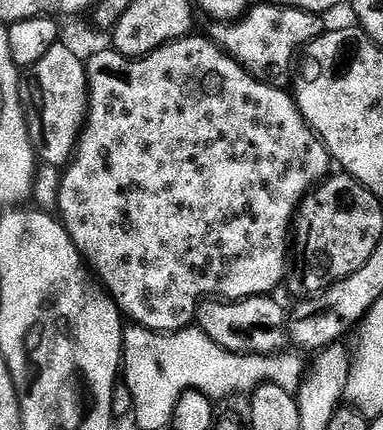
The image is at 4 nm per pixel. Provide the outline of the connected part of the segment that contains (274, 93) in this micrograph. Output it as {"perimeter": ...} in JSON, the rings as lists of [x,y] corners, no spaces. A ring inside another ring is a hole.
{"perimeter":[[[194,37],[167,42],[146,57],[136,59],[126,58],[113,48],[102,48],[89,56],[85,63],[88,113],[72,161],[65,167],[66,175],[58,186],[60,221],[97,281],[131,323],[164,334],[187,329],[195,321],[198,304],[203,300],[261,298],[275,293],[274,289],[286,274],[286,229],[290,226],[290,217],[294,210],[296,214],[296,207],[311,189],[310,177],[321,172],[322,161],[328,158],[325,146],[306,123],[306,117],[298,111],[298,103],[291,95],[289,98],[284,91],[262,82],[266,80],[251,74],[209,37]]]}

